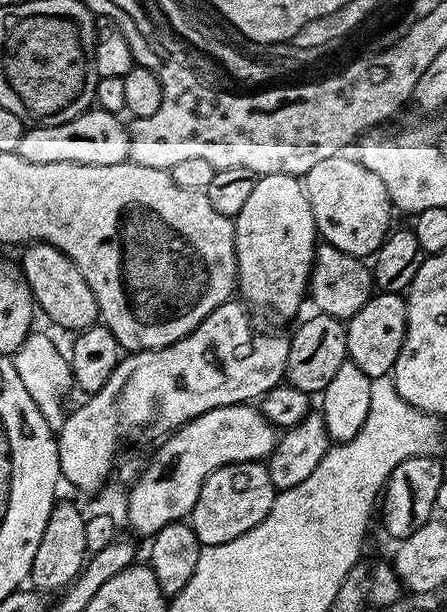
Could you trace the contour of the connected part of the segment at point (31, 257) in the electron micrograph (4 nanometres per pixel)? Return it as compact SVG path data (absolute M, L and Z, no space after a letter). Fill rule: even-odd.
M46 241L33 242L21 250L20 272L25 277L37 308L46 312L46 317L54 325L62 329L81 331L99 320L98 304L92 295L92 287L80 275L80 267L68 259L56 247Z

